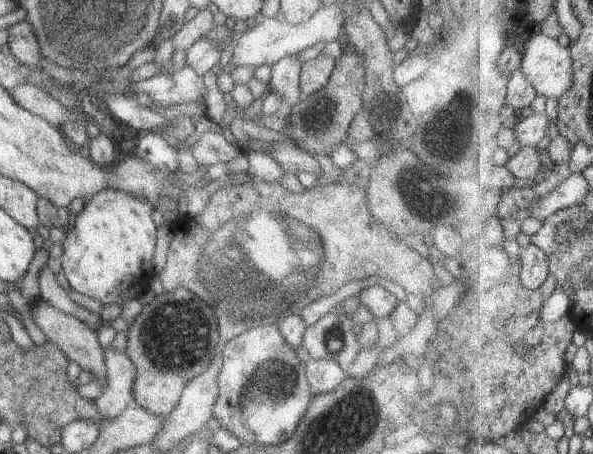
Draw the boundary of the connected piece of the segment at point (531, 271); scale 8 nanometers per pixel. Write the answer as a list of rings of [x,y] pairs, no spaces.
[[[534,241],[518,250],[523,267],[523,283],[528,290],[538,290],[550,276],[551,260],[543,247]]]

